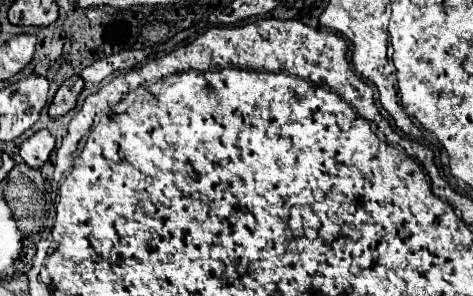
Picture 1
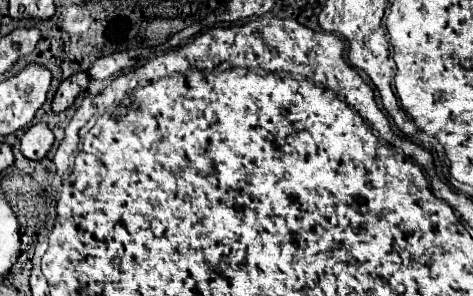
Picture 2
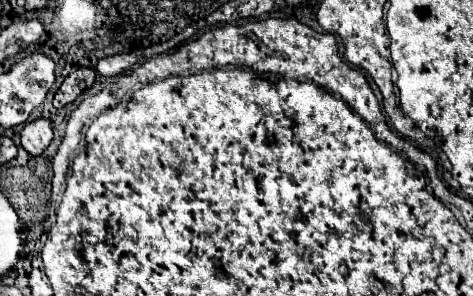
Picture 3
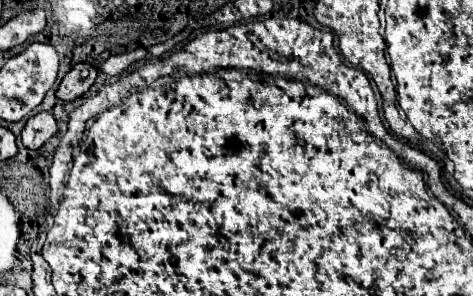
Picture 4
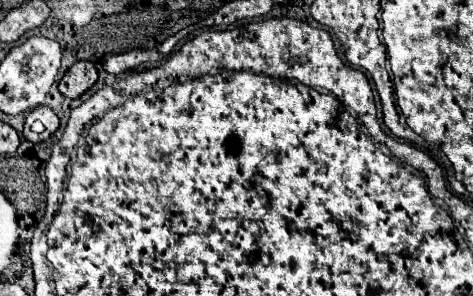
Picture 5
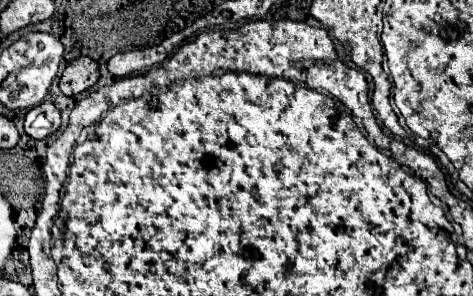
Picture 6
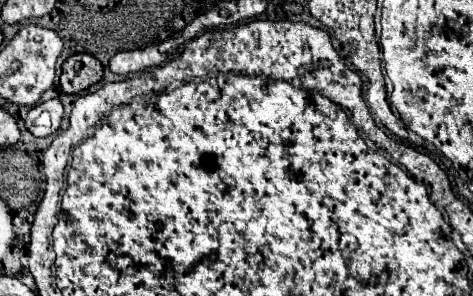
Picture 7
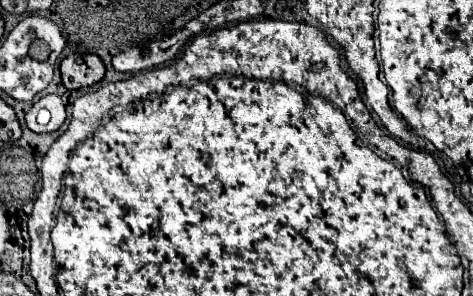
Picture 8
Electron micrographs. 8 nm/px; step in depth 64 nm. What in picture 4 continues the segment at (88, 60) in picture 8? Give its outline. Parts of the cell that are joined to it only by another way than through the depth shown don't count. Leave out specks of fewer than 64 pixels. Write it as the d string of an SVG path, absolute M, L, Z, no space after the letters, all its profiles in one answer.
M86 62L76 64L76 66L62 78L56 96L58 96L60 100L66 100L66 102L72 102L72 100L80 98L80 96L94 84L96 74L98 74L98 70L96 70L92 64L86 64Z

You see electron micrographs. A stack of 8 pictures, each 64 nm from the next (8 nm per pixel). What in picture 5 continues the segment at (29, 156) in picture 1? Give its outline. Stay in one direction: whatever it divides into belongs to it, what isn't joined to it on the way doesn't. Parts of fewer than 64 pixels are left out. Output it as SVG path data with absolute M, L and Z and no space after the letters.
M38 106L38 108L34 108L34 110L28 114L28 118L26 118L24 136L26 136L30 142L38 144L38 142L50 138L52 132L58 130L58 126L60 126L60 120L58 120L58 116L54 114L54 110L48 108L48 106Z

